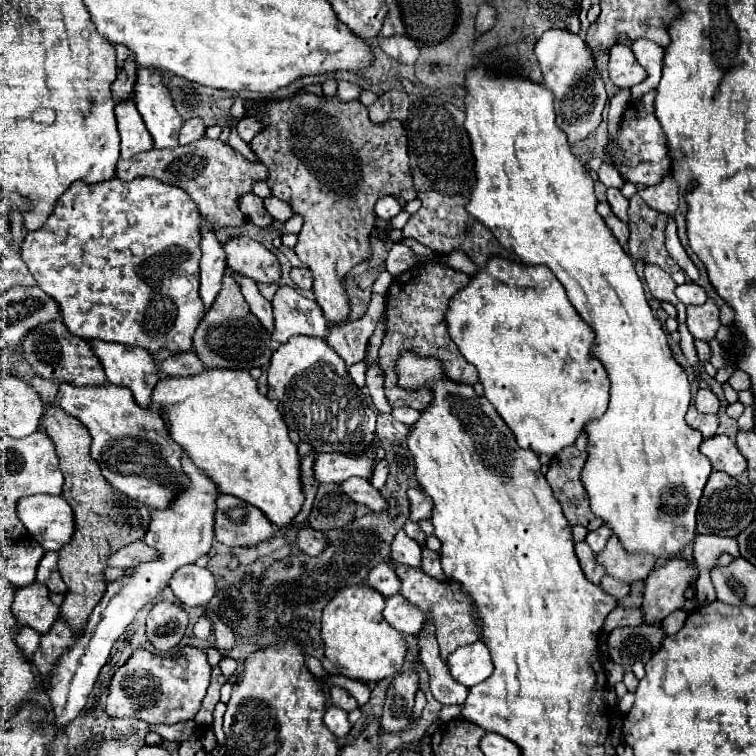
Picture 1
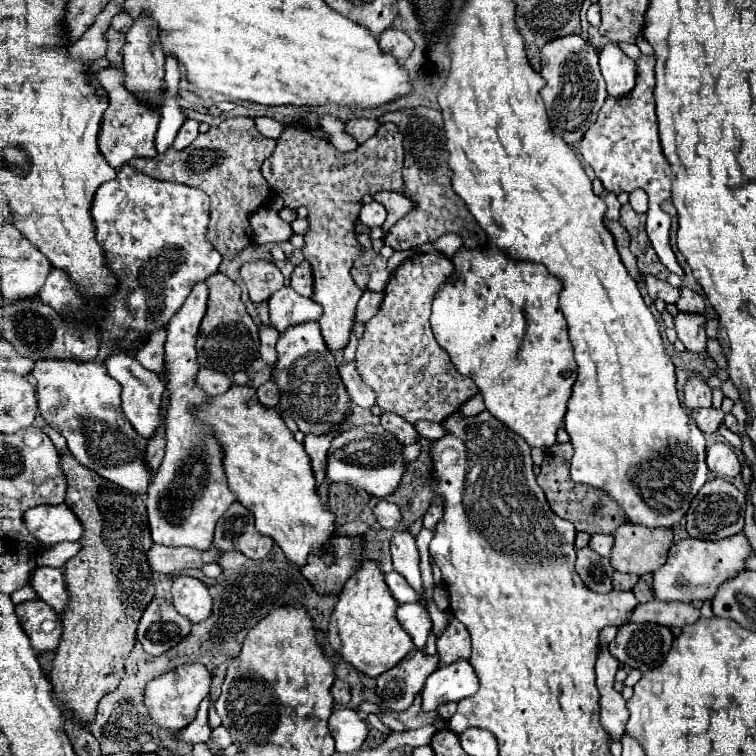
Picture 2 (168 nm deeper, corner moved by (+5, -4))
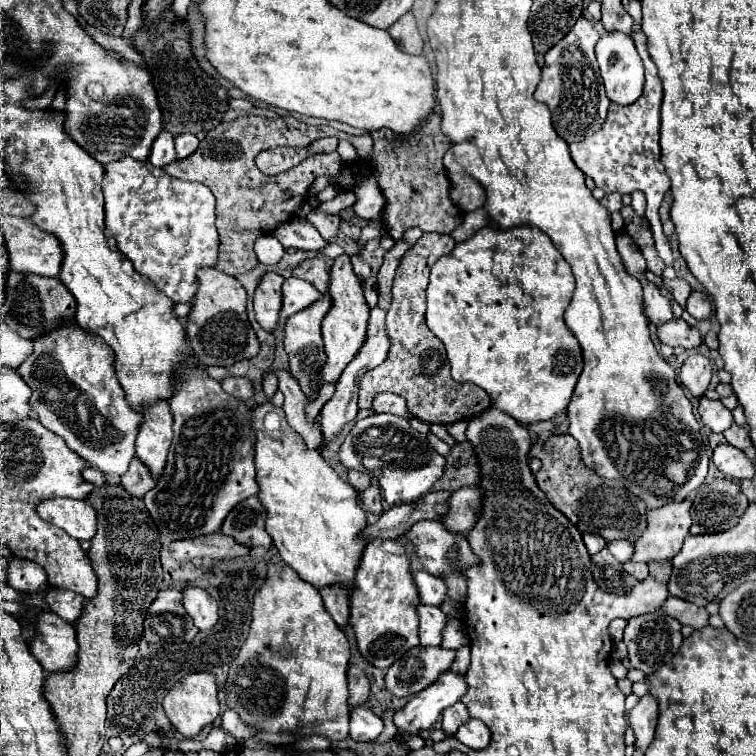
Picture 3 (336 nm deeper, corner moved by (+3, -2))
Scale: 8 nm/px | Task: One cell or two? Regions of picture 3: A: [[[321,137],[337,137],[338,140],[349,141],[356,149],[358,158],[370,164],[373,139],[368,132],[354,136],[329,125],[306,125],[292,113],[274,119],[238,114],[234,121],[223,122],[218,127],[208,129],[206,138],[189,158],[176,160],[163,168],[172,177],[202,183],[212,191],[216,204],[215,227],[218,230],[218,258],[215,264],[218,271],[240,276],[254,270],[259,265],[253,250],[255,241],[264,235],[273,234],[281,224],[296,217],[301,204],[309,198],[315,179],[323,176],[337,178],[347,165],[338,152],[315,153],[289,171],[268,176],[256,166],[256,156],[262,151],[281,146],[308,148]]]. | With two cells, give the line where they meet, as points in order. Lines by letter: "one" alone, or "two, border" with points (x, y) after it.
A: one

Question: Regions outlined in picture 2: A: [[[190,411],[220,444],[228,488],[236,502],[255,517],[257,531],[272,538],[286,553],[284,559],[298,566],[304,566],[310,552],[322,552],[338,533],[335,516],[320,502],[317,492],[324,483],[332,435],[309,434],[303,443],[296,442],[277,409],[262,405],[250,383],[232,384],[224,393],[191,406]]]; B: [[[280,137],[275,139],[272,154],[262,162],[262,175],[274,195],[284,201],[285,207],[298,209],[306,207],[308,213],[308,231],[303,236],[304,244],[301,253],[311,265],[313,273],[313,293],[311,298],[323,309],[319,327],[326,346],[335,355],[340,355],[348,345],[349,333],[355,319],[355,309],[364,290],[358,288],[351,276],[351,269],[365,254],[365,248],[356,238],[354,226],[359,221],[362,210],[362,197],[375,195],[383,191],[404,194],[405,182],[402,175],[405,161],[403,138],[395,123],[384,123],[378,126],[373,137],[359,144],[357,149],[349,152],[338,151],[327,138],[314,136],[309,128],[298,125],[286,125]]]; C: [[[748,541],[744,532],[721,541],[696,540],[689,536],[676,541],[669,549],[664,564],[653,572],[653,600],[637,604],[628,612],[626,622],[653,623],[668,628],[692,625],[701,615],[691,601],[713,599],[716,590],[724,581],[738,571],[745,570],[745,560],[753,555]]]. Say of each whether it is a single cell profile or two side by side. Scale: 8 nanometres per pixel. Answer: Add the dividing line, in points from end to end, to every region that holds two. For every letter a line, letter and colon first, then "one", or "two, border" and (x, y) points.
A: two, border (303, 443), (303, 448), (309, 458), (316, 488)
B: one
C: two, border (653, 600), (679, 600), (690, 603)

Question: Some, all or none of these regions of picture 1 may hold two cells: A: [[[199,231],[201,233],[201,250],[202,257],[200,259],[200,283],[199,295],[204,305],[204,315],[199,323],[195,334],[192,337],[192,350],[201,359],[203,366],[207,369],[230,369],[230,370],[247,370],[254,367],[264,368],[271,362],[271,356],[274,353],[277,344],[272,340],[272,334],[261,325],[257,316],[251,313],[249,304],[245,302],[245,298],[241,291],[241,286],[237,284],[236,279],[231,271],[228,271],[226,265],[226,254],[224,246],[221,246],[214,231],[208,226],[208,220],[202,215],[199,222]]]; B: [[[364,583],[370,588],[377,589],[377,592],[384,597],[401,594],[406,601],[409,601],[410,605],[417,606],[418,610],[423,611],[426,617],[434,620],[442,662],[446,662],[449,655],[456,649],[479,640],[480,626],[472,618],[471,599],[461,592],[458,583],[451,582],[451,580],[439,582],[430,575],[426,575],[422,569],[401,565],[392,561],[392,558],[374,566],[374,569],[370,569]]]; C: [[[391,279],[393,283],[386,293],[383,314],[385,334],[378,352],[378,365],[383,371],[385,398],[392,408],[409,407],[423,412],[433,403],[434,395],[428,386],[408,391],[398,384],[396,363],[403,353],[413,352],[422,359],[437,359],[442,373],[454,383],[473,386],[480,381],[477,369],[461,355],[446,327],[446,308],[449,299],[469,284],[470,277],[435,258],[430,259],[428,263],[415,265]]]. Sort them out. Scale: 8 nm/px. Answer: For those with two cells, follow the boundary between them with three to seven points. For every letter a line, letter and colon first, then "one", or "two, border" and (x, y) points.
A: two, border (227, 270), (222, 276), (218, 293), (205, 314)
B: two, border (386, 562), (392, 566), (400, 581), (400, 593)
C: one

